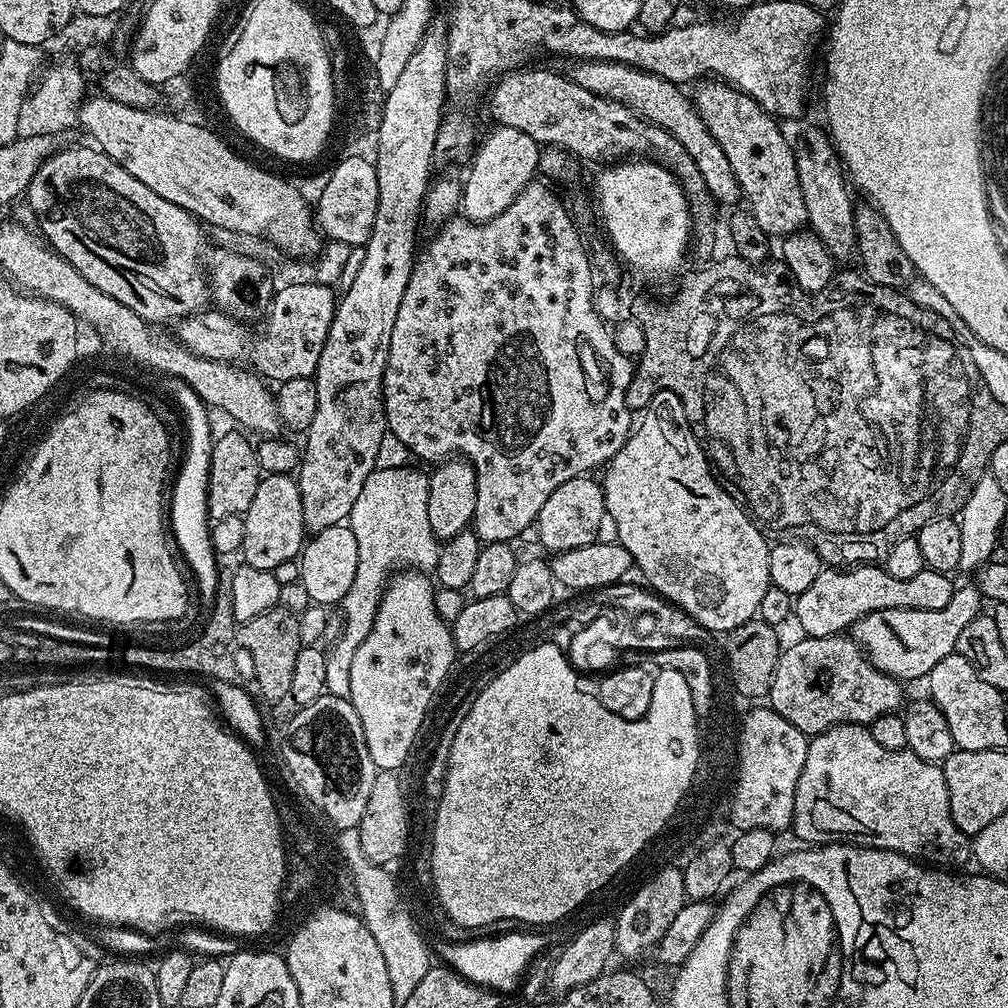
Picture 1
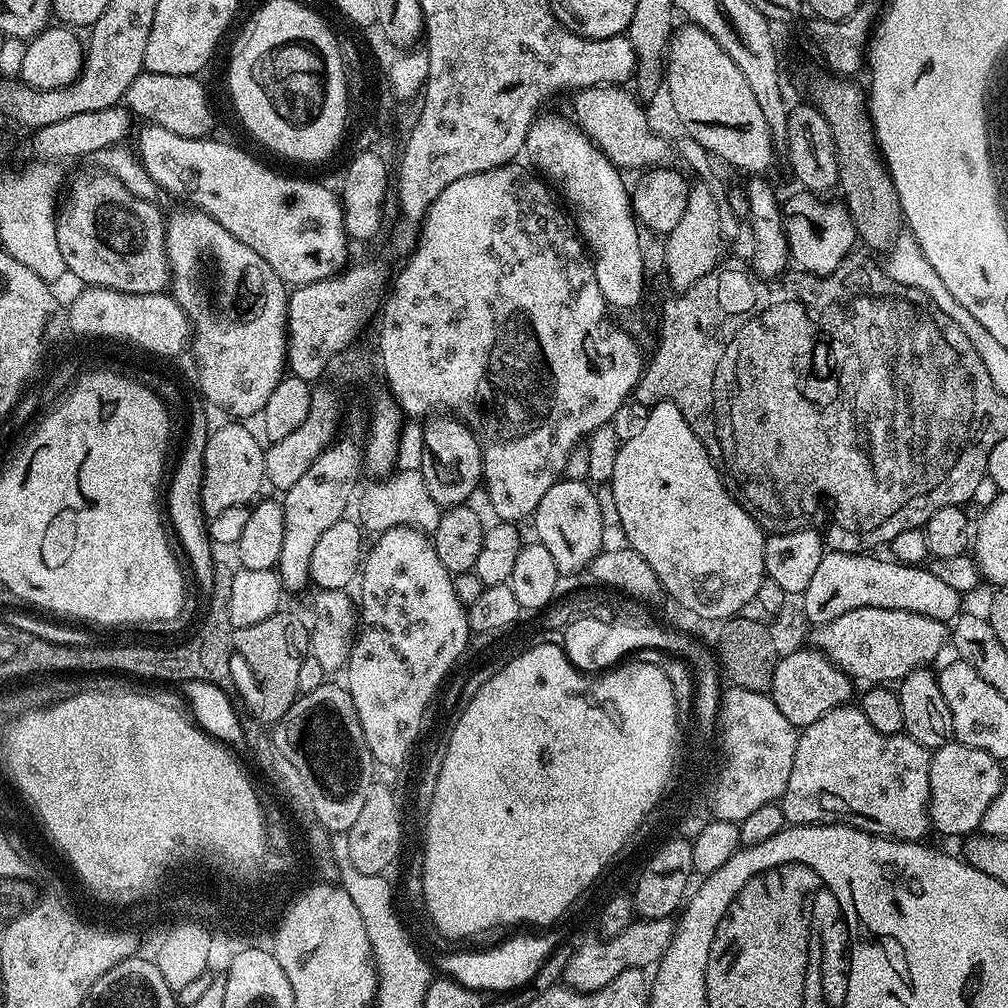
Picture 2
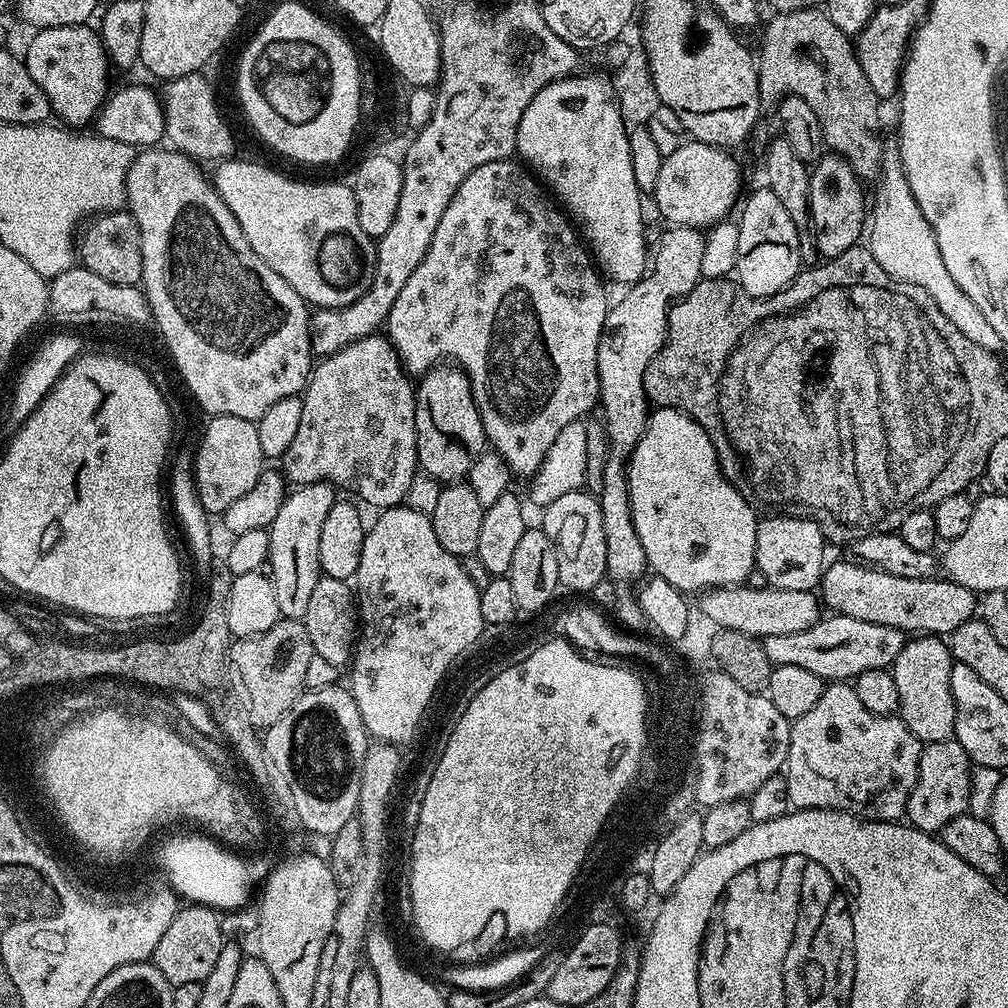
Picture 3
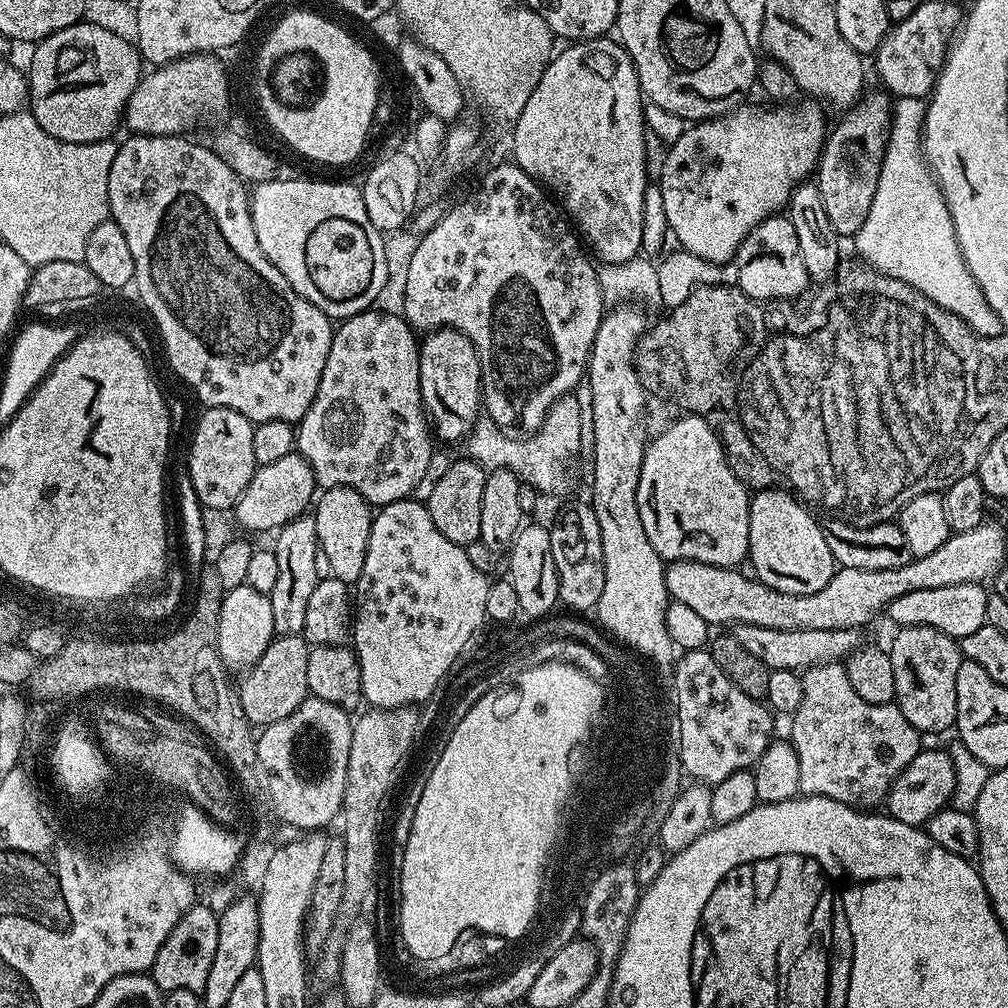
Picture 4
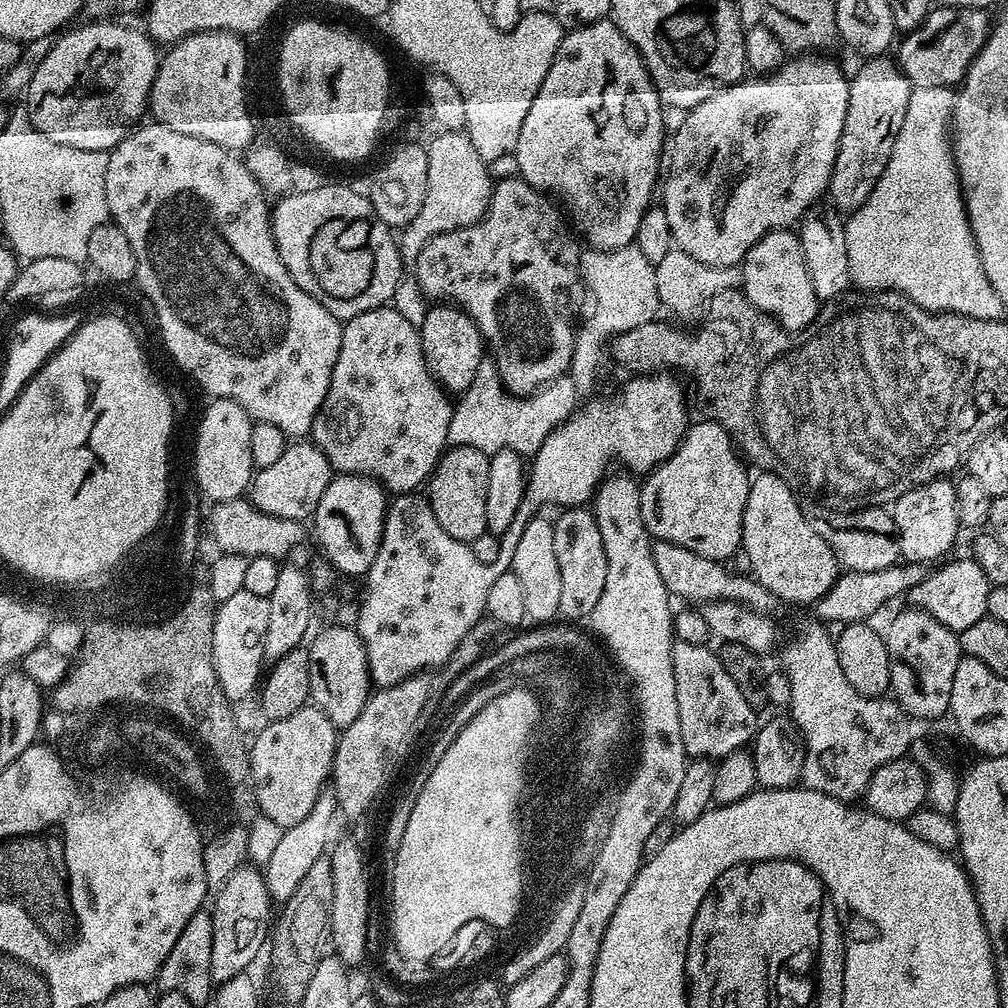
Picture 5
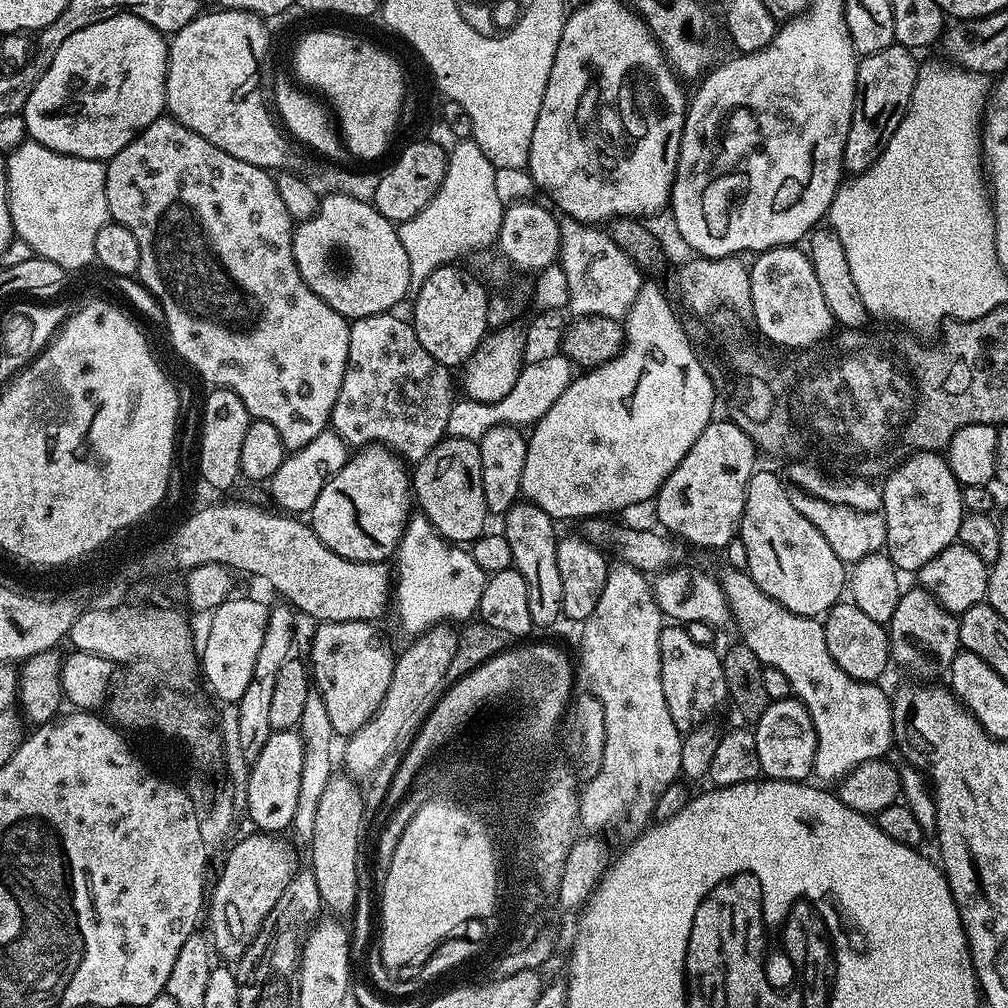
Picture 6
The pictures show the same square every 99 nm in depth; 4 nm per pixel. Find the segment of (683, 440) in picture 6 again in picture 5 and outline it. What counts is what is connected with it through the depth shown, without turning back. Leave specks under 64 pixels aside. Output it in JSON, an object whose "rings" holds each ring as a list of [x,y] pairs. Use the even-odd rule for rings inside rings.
{"rings":[[[633,375],[625,382],[620,396],[613,400],[589,399],[553,429],[531,457],[524,500],[514,514],[514,522],[510,522],[511,535],[520,536],[537,515],[536,508],[543,504],[557,504],[560,510],[587,505],[615,460],[625,464],[629,473],[647,474],[663,460],[670,459],[690,427],[684,388],[672,376],[675,375]]]}

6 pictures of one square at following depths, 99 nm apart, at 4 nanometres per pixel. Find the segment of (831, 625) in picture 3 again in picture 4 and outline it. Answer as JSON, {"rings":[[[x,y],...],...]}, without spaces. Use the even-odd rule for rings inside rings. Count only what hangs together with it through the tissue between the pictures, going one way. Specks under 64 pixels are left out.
{"rings":[[[738,624],[731,629],[731,636],[738,638],[742,646],[754,658],[762,661],[769,670],[807,670],[816,664],[840,662],[854,649],[861,647],[861,633],[854,628],[842,630],[770,630],[770,626]]]}

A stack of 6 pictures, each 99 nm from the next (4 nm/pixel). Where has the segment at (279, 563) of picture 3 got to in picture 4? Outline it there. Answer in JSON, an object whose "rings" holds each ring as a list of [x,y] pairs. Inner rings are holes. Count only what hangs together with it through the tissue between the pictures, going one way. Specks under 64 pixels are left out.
{"rings":[[[303,514],[294,518],[275,533],[274,551],[278,560],[278,580],[271,592],[274,610],[274,630],[276,636],[295,636],[303,633],[306,622],[306,606],[310,594],[318,581],[318,545],[316,542],[316,518],[312,514]]]}

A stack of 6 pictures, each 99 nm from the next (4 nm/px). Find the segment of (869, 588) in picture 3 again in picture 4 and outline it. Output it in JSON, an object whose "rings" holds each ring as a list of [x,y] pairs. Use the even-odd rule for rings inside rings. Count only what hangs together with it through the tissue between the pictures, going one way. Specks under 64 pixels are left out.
{"rings":[[[983,583],[954,584],[952,586],[934,586],[934,590],[910,590],[910,594],[902,594],[888,604],[886,616],[896,623],[896,626],[909,628],[910,626],[930,626],[942,634],[959,638],[966,634],[974,634],[986,623],[988,615],[989,589]]]}

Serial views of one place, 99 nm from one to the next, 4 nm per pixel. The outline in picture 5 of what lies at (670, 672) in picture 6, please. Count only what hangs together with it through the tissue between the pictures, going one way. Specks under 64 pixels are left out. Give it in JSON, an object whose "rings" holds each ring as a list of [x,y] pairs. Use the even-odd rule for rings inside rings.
{"rings":[[[679,639],[672,645],[674,690],[678,698],[682,746],[692,758],[719,758],[747,749],[755,741],[758,727],[757,709],[742,698],[742,690],[734,686],[719,655],[710,649]]]}

